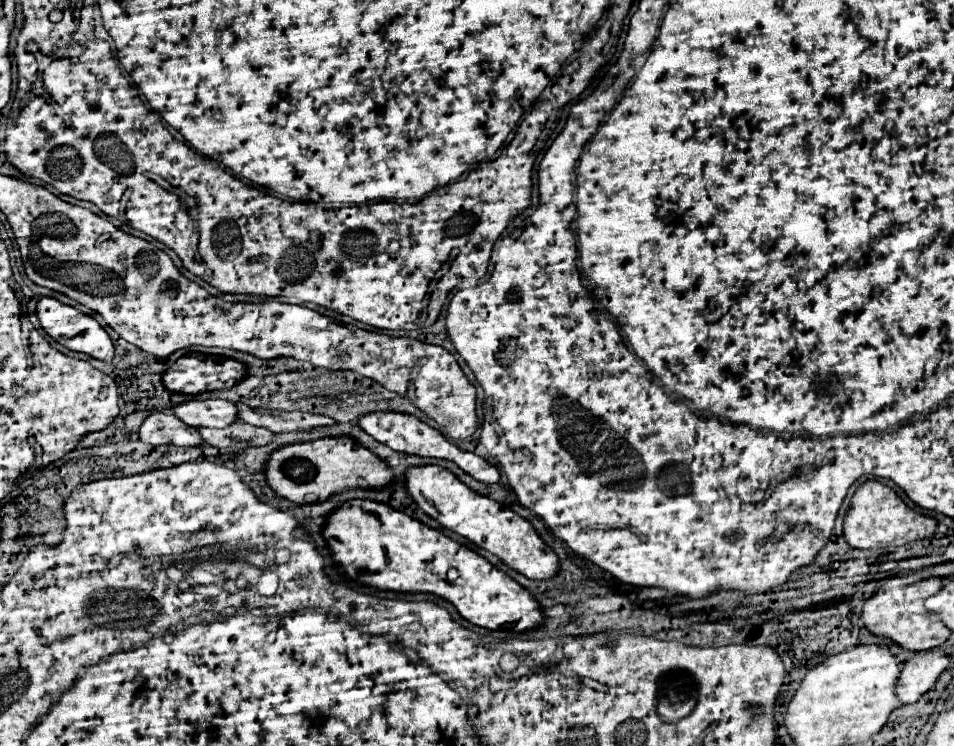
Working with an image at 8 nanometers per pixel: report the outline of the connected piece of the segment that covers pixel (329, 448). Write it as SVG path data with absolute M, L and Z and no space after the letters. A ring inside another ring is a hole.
M350 436L342 438L322 438L314 442L302 442L284 446L272 452L266 464L266 476L272 490L296 504L316 504L330 496L350 490L350 488L376 488L382 490L394 482L390 466L372 454L368 448L360 446Z

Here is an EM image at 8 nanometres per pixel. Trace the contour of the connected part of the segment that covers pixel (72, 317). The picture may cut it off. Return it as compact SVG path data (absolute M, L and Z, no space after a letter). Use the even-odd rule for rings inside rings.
M40 298L36 304L36 314L38 314L38 320L40 320L42 328L46 330L46 334L52 336L58 344L66 346L68 350L82 352L82 354L88 354L90 358L104 360L104 362L110 362L114 358L114 344L112 344L110 336L92 316L86 316L80 310L66 306L54 298Z

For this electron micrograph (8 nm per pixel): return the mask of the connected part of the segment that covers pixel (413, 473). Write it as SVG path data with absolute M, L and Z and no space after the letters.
M416 466L408 470L408 492L416 504L444 528L472 540L480 548L498 556L512 570L524 574L532 580L548 580L560 572L560 560L550 546L536 534L534 526L518 516L516 512L504 508L500 502L480 496L478 492L466 488L450 470L440 466Z

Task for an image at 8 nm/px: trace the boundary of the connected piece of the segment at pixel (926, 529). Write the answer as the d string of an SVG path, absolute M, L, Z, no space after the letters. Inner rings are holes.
M866 480L856 488L852 496L850 510L844 518L844 538L852 548L878 550L886 546L902 546L920 538L932 538L936 526L938 522L934 518L910 510L890 486L878 480Z

